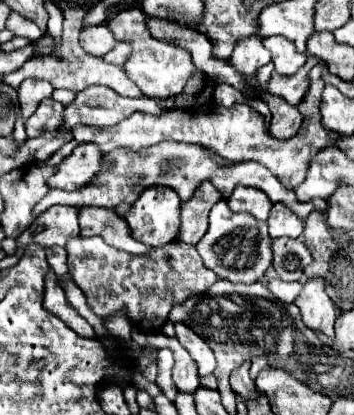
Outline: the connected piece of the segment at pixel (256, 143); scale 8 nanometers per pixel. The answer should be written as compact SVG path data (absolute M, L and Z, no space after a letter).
M317 63L311 71L309 71L309 89L303 97L303 101L297 105L301 115L305 117L303 127L299 129L299 133L287 141L279 141L273 138L265 126L263 116L253 107L249 105L235 105L231 109L227 107L219 107L219 105L199 105L199 107L191 107L185 111L179 109L171 109L165 111L161 115L145 115L145 113L133 113L127 119L123 119L121 123L113 125L113 127L75 127L75 139L79 143L85 141L95 141L99 145L99 149L103 153L109 153L117 147L123 149L131 149L131 151L141 151L147 149L149 145L157 145L163 139L171 139L171 141L185 141L185 143L197 143L197 145L205 145L211 147L215 153L219 153L221 157L229 159L229 161L259 161L263 163L269 171L273 171L277 175L277 179L289 189L289 187L297 187L307 173L307 161L311 161L311 155L315 155L315 151L319 151L321 147L333 145L337 141L333 131L327 131L321 123L319 117L319 103L321 103L321 91L325 87L321 75L325 71L323 63Z

